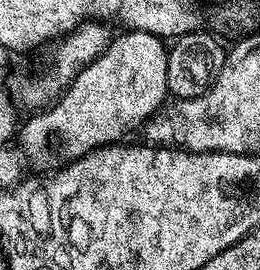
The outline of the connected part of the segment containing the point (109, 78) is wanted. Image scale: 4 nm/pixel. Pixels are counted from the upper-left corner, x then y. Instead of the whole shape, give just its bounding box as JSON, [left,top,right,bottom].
[20,29,167,163]

